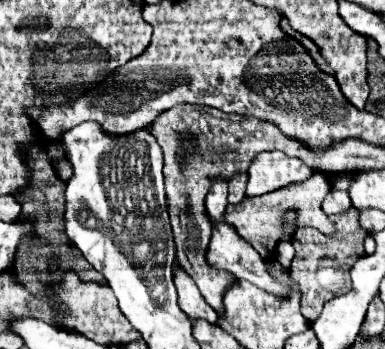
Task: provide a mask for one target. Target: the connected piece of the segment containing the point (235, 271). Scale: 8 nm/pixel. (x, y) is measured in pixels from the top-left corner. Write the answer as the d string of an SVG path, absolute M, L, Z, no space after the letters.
M214 180L212 184L212 190L208 192L206 196L206 212L208 216L212 218L212 238L210 238L210 244L208 244L208 252L206 252L206 260L212 268L218 268L218 270L226 270L230 272L236 280L248 280L252 282L254 286L262 288L262 290L268 290L272 294L278 294L278 296L288 296L288 290L280 284L276 284L276 280L272 280L264 268L264 260L262 256L254 250L254 246L246 240L242 240L242 236L236 232L234 226L230 226L226 222L226 206L228 206L228 184L224 180Z

